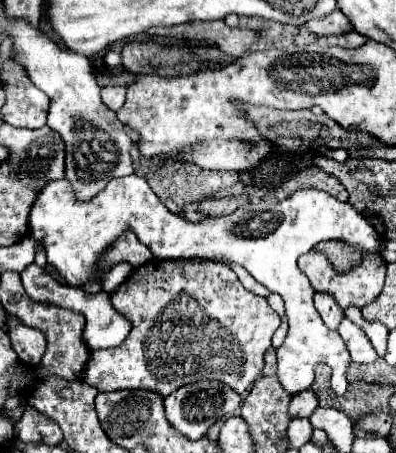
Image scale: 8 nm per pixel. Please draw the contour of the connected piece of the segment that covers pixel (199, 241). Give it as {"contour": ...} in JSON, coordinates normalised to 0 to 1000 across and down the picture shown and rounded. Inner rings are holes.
{"contour":[[[318,386],[318,391],[288,391],[273,400],[273,413],[247,426],[237,439],[227,444],[197,444],[187,430],[182,408],[162,395],[141,395],[141,400],[121,400],[106,422],[96,422],[91,444],[81,448],[76,461],[76,483],[71,483],[71,519],[96,532],[111,545],[116,558],[116,576],[146,594],[146,603],[167,616],[167,625],[177,634],[212,634],[237,607],[253,616],[253,634],[268,647],[283,647],[308,620],[318,620],[318,611],[328,607],[328,598],[338,594],[328,581],[293,581],[273,594],[258,594],[247,585],[247,572],[258,572],[258,563],[278,550],[278,541],[288,532],[298,532],[313,514],[333,510],[343,514],[343,523],[369,536],[394,572],[566,572],[576,581],[601,581],[611,585],[652,625],[672,629],[682,642],[707,647],[707,656],[717,660],[722,673],[722,700],[727,700],[727,744],[712,757],[712,766],[702,766],[702,837],[712,845],[712,854],[727,868],[758,868],[768,859],[783,859],[788,841],[793,841],[793,810],[818,801],[838,815],[838,859],[848,872],[869,872],[874,854],[879,854],[879,837],[874,837],[874,819],[889,801],[884,779],[859,744],[854,731],[833,731],[813,700],[803,695],[788,656],[793,656],[793,634],[783,629],[778,616],[768,616],[768,603],[758,603],[758,594],[747,589],[747,572],[773,558],[783,545],[803,541],[808,532],[828,532],[828,528],[864,528],[879,541],[899,541],[914,554],[955,554],[960,550],[960,523],[949,514],[949,506],[884,453],[884,448],[859,448],[854,439],[843,439],[838,430],[828,430],[823,422],[808,417],[758,417],[747,426],[737,426],[727,439],[702,444],[692,453],[682,453],[682,466],[662,466],[646,461],[636,466],[636,448],[621,448],[611,457],[601,457],[591,470],[581,475],[556,475],[556,479],[520,479],[515,488],[485,492],[434,466],[424,466],[404,439],[394,435],[394,426],[379,417],[379,408],[369,404],[369,395],[348,391],[348,386]]]}

